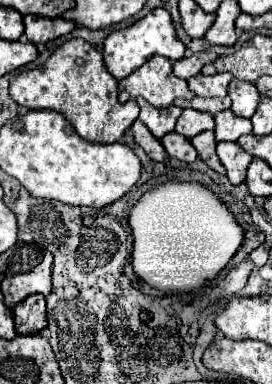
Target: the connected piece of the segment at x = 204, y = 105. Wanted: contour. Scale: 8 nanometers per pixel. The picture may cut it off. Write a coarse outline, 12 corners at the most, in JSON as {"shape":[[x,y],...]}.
{"shape":[[177,98],[173,104],[209,114],[229,110],[231,100],[225,98]]}

